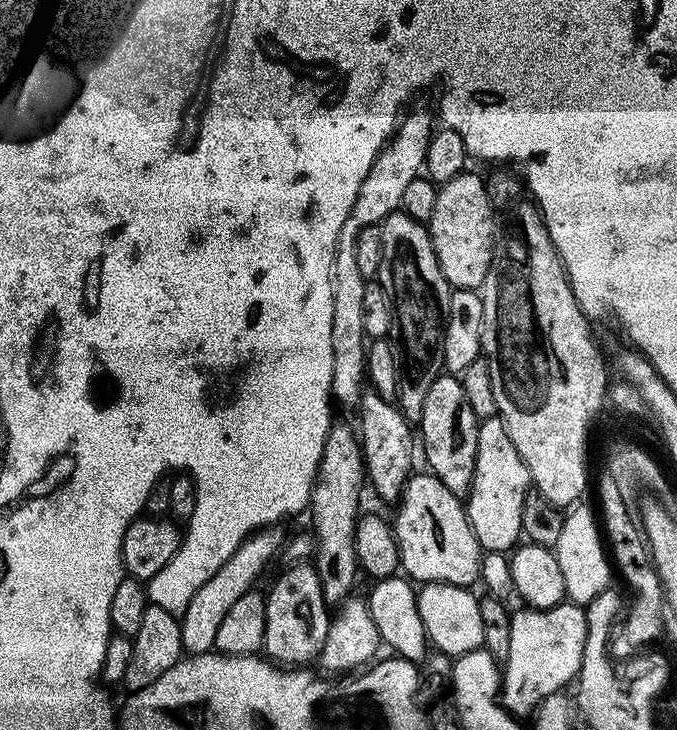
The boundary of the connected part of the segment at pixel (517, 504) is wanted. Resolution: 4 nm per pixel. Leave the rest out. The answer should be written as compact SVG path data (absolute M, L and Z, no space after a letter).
M493 418L483 421L478 434L474 478L466 497L466 507L474 538L478 538L485 553L507 553L517 547L522 536L522 506L528 491L528 467L526 462L522 462L518 450L514 450L514 442L510 442L510 434L503 420Z

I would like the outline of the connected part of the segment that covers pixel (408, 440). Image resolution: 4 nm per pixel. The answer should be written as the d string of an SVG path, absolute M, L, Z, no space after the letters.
M365 390L358 405L360 412L360 424L358 423L358 439L360 448L364 451L364 471L367 483L384 500L399 501L404 492L404 485L408 483L409 476L413 475L412 468L412 436L414 440L413 425L408 423L403 412L393 401L382 398L378 393Z

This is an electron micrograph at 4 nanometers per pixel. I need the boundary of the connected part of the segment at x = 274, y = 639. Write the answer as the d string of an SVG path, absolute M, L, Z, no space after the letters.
M296 562L277 578L272 589L267 589L268 605L266 606L266 634L264 635L263 655L269 661L280 666L308 666L320 655L322 646L326 642L328 621L330 619L329 605L322 598L322 582L318 582L315 567L308 562Z

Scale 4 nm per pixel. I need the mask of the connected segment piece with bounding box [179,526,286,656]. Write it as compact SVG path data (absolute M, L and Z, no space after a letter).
M269 526L252 533L222 562L218 574L190 598L190 606L186 606L183 616L179 617L180 629L182 630L182 646L184 652L197 656L203 652L211 652L216 647L218 638L218 626L222 623L222 618L226 618L230 606L234 606L237 598L242 598L242 594L253 591L257 587L256 579L268 568L268 563L281 551L286 539L285 533L280 533L281 529L276 526Z

